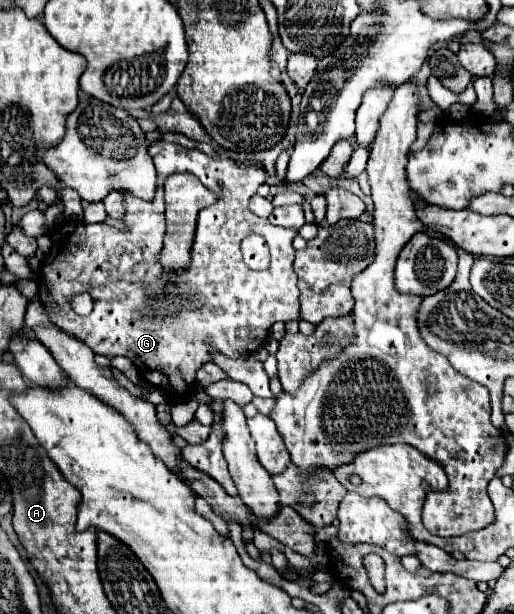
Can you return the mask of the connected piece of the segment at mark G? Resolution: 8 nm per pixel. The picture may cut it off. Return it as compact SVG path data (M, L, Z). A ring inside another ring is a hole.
M159 140L155 144L149 146L149 156L153 158L153 164L157 168L157 190L155 190L155 198L153 200L141 200L129 192L121 192L121 198L123 198L123 206L127 208L125 216L121 218L125 222L125 230L117 230L117 228L111 228L107 224L85 224L85 222L75 222L75 220L63 220L49 236L51 236L51 252L49 256L43 260L43 266L41 266L41 274L39 274L39 298L45 306L45 310L49 312L49 318L53 320L55 326L59 326L63 332L75 336L77 340L81 340L85 346L89 346L95 354L101 354L105 358L115 358L115 356L127 356L139 370L139 376L143 378L143 382L149 382L157 388L161 388L171 400L179 400L179 396L189 396L195 388L195 372L197 368L203 364L203 362L209 362L211 358L207 358L207 350L209 348L215 348L219 350L221 354L227 354L227 358L239 358L239 356L245 356L245 354L251 354L255 352L257 348L261 348L267 340L267 334L269 334L269 328L273 326L273 322L289 322L289 320L299 320L299 288L297 288L297 274L293 272L293 238L299 234L299 230L295 228L283 228L283 226L275 226L271 224L267 218L259 218L255 216L251 210L249 210L249 202L251 196L255 195L257 189L266 182L265 172L261 168L259 162L233 162L229 158L225 160L213 160L209 158L207 154L203 154L201 150L189 150L189 148L183 148L181 144L173 144L173 142L165 142L165 140ZM173 172L191 172L195 174L199 180L203 180L203 184L213 192L217 194L217 202L207 206L203 212L199 212L199 218L197 218L197 232L195 232L195 242L193 242L193 252L191 252L191 266L187 270L181 270L181 272L165 272L161 270L159 262L157 262L157 254L161 250L161 244L163 244L163 234L165 234L165 214L163 214L163 182L169 174ZM249 234L261 234L265 240L267 240L267 246L271 250L271 264L267 270L261 270L261 272L255 272L251 268L245 266L245 262L241 260L241 250L239 250L239 244L241 244L241 238L249 236ZM89 290L91 298L93 298L93 312L89 316L79 316L75 314L75 310L71 308L71 296L79 296L81 292Z

